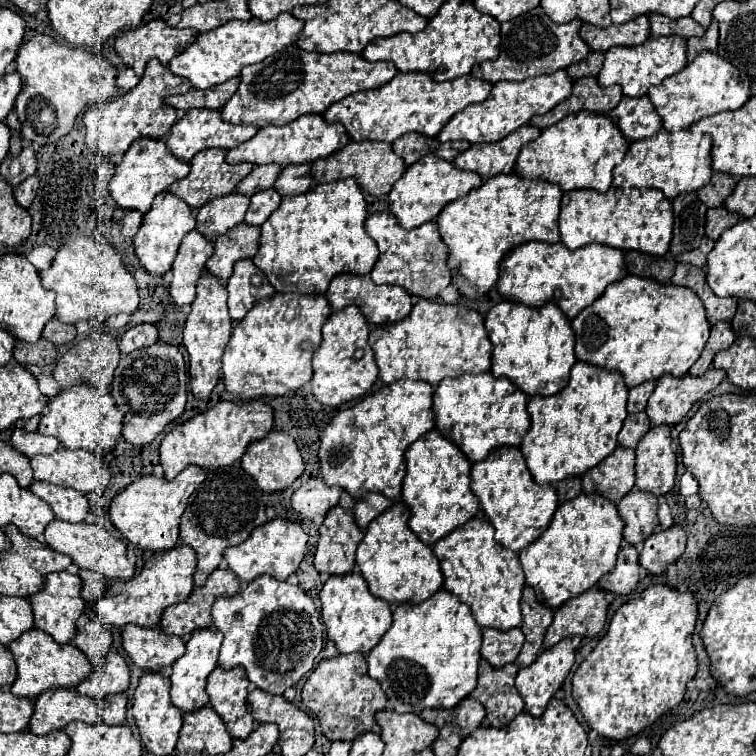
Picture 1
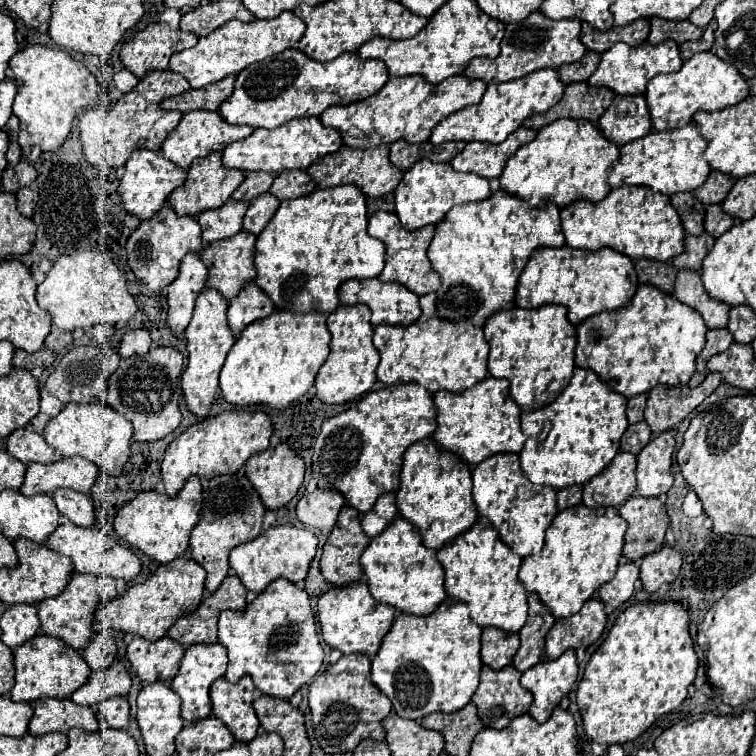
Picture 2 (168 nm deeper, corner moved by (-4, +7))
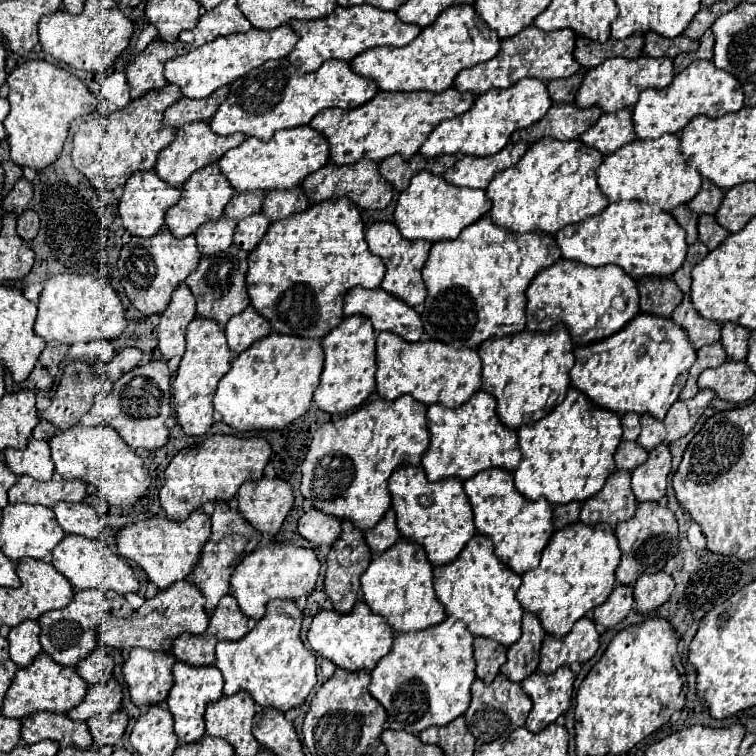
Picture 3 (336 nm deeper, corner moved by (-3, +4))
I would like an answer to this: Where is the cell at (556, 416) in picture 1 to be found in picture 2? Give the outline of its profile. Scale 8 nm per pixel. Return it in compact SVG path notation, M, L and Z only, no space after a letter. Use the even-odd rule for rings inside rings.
M575 368L575 374L571 382L567 384L567 388L551 404L547 404L545 408L521 414L521 428L527 436L527 442L519 454L519 460L521 460L521 468L525 476L533 484L551 486L555 490L561 490L573 484L585 484L587 480L597 476L619 452L619 440L629 424L625 410L627 410L627 398L617 394L615 382L605 382L593 370Z

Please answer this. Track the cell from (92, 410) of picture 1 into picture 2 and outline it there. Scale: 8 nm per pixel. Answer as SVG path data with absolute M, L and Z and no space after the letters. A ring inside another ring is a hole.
M103 402L89 404L65 404L63 410L49 420L45 426L45 440L57 452L57 456L83 456L99 466L101 474L119 476L125 462L129 460L129 444L131 444L131 424L121 418L113 408Z

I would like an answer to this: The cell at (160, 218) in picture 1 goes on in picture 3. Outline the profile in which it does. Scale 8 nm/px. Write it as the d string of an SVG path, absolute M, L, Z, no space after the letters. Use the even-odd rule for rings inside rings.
M164 227L160 233L156 233L150 239L132 237L132 241L126 247L122 247L122 253L118 259L118 271L130 303L142 315L150 317L166 311L172 291L186 281L186 277L198 267L198 261L200 261L200 251L196 247L196 239L192 235L184 239L176 239Z

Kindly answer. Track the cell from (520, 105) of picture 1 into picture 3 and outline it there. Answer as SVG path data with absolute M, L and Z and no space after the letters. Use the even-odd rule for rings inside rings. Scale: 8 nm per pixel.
M520 79L508 89L488 91L474 99L474 105L454 119L442 121L432 135L420 147L420 155L438 157L438 155L472 155L472 157L488 157L496 155L510 141L510 135L518 129L530 127L540 121L544 113L550 109L552 101L546 85L540 79Z

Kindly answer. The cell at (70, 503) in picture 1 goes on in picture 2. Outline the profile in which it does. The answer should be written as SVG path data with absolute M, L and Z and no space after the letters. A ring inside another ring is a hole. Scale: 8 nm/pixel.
M57 488L57 492L53 492L53 500L59 508L59 514L69 522L79 526L93 526L95 508L93 508L93 498L89 494L73 492L69 488L67 490Z

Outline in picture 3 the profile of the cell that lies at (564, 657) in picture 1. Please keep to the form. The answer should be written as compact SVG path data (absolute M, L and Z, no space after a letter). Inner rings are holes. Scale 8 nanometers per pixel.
M560 667L560 671L554 671L550 675L536 671L522 681L522 689L534 703L526 719L526 729L540 733L570 709L574 673L570 671L570 667Z

